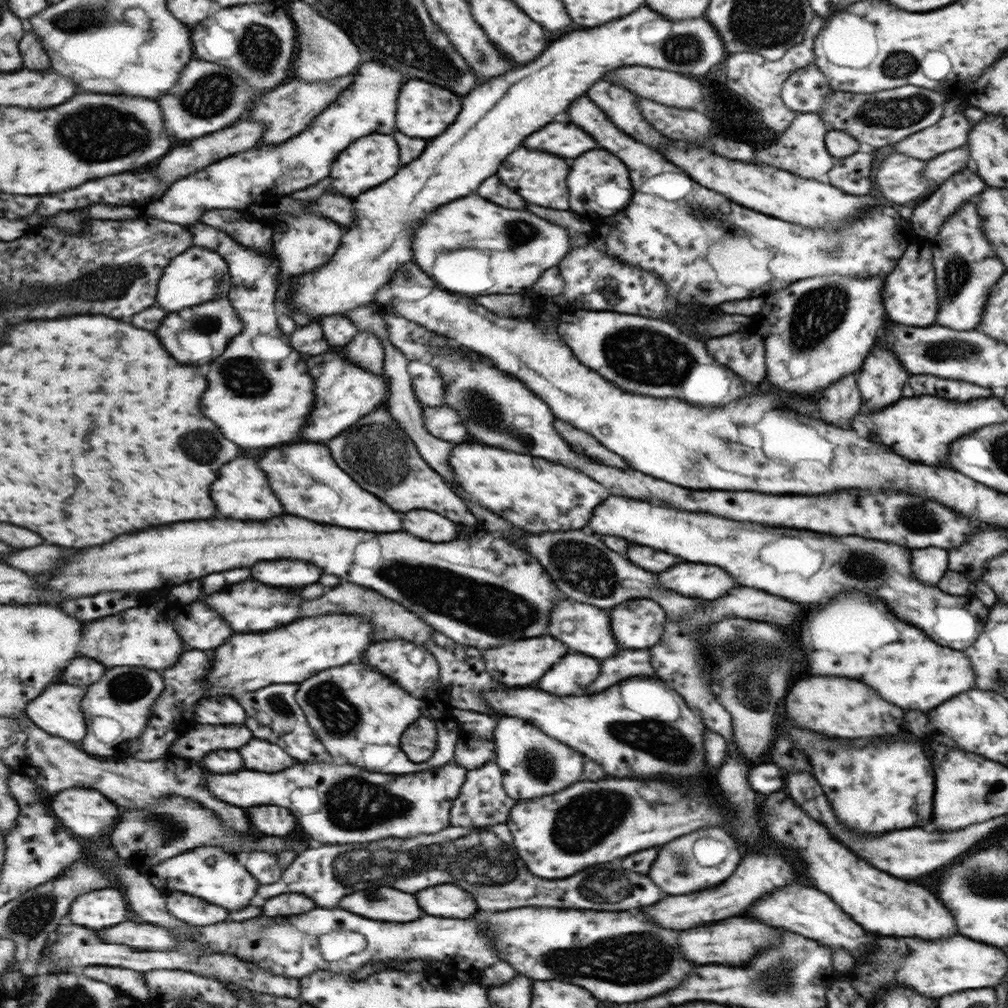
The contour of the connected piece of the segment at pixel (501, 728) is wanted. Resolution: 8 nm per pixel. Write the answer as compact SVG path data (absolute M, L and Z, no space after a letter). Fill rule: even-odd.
M498 718L494 741L498 754L495 761L504 772L503 786L511 798L529 800L549 796L581 780L582 767L585 766L582 753L519 718Z

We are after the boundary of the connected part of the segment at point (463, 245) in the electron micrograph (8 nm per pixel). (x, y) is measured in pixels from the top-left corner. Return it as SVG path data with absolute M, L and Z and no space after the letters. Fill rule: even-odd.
M479 193L469 195L439 207L426 216L426 221L414 228L414 261L428 274L442 252L463 249L479 249L493 256L497 252L513 252L519 264L509 266L509 282L493 284L489 295L519 295L530 290L539 275L551 266L562 262L569 250L570 240L566 228L555 226L549 220L528 210L515 210L495 204Z

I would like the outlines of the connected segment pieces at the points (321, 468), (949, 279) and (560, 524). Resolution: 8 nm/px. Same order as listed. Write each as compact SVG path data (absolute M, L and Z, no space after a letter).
M295 444L269 450L261 460L261 468L271 480L275 496L283 502L289 514L309 518L321 524L335 524L341 528L367 528L371 532L399 532L403 520L397 510L389 508L371 492L355 486L355 480L343 472L331 456L331 450L321 444Z
M962 204L939 229L929 242L933 248L933 267L937 273L937 297L941 314L934 318L934 324L959 331L976 329L982 318L986 296L998 278L1005 274L997 252L979 230L979 218L975 204Z
M457 444L449 462L455 470L457 492L463 500L477 502L531 534L583 528L595 508L610 495L603 485L577 472L577 468L551 464L538 456L521 456L487 444Z

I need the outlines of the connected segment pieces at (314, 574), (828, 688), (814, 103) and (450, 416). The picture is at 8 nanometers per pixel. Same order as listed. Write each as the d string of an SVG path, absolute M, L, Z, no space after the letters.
M263 560L263 564L255 564L253 578L271 586L307 586L307 584L319 583L323 576L323 570L315 564L303 562L303 560Z
M813 676L809 680L801 680L791 686L791 696L785 700L783 713L787 713L789 723L797 728L813 730L825 736L839 739L881 737L899 732L904 710L891 706L881 700L869 686L847 680L847 678L831 678L831 676Z
M812 63L790 73L783 81L780 98L787 109L797 114L819 116L819 108L823 106L829 91L833 90Z
M425 405L425 424L427 430L433 436L439 436L443 440L451 442L465 442L467 440L468 430L466 424L462 422L462 416L450 406L443 405L440 407L431 407Z

